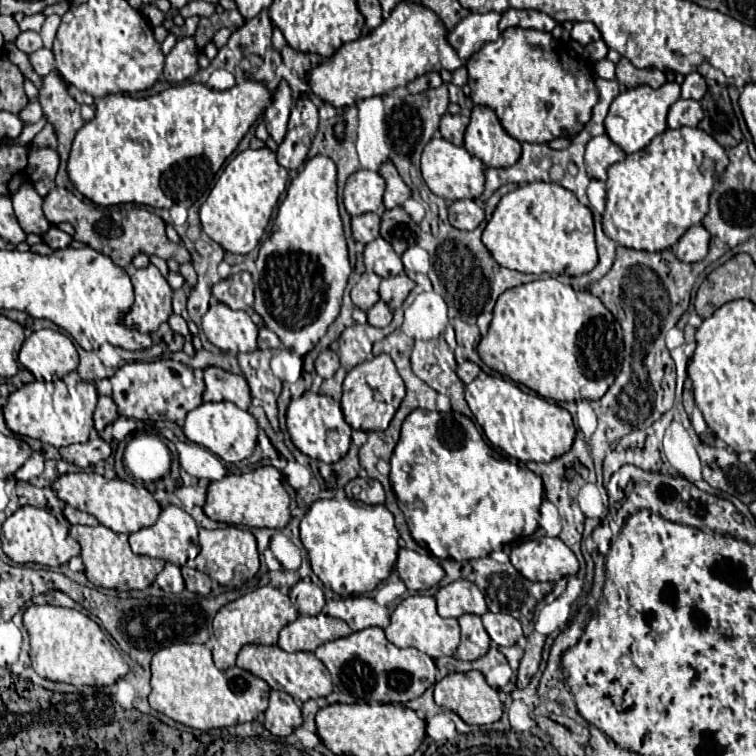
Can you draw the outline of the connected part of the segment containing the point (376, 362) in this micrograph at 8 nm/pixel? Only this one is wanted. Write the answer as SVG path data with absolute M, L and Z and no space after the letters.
M380 353L372 361L364 361L356 365L344 379L344 395L342 395L342 411L352 429L362 431L384 431L392 421L396 409L400 407L406 395L404 381L398 375L398 369L386 353Z

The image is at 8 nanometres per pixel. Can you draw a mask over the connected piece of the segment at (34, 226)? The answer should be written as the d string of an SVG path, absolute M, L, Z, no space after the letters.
M24 185L12 197L12 203L14 203L14 213L16 213L18 223L24 229L24 233L42 235L44 231L50 229L50 223L46 221L46 217L42 213L42 197L36 193L36 189L32 185Z

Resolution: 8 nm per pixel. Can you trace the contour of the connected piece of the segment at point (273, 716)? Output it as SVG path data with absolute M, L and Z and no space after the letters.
M270 691L270 705L266 709L264 727L276 737L286 737L300 725L302 713L294 699L284 691Z

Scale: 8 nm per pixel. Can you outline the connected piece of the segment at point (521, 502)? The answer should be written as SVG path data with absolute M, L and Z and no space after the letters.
M412 411L404 425L400 441L390 459L390 483L398 497L398 505L406 517L410 535L430 555L446 559L446 551L454 561L486 557L506 543L526 539L538 529L540 503L544 495L542 481L524 465L506 461L482 439L476 425L462 413Z

